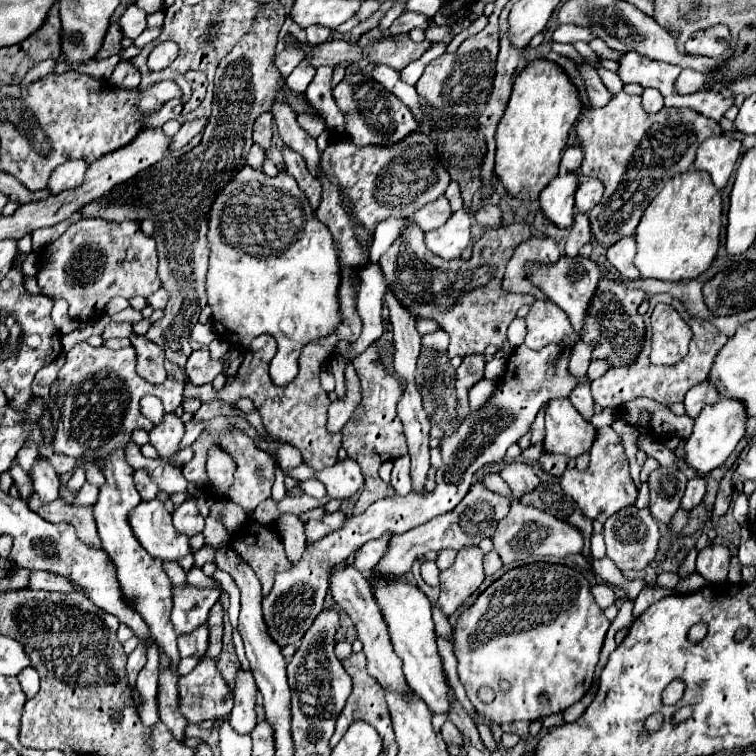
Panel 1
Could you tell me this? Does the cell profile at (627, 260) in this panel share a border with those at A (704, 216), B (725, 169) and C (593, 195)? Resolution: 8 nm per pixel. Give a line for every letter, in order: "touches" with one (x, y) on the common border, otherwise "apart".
A: touches (634, 257)
B: apart
C: apart

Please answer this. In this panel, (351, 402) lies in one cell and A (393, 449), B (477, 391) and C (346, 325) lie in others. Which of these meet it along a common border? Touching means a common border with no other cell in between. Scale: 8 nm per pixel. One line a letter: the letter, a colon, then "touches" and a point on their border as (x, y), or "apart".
A: touches (358, 378)
B: apart
C: touches (326, 422)

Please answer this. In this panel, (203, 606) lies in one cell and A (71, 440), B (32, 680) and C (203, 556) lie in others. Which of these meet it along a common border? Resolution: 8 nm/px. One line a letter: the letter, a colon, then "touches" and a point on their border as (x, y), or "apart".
A: touches (171, 610)
B: apart
C: apart

